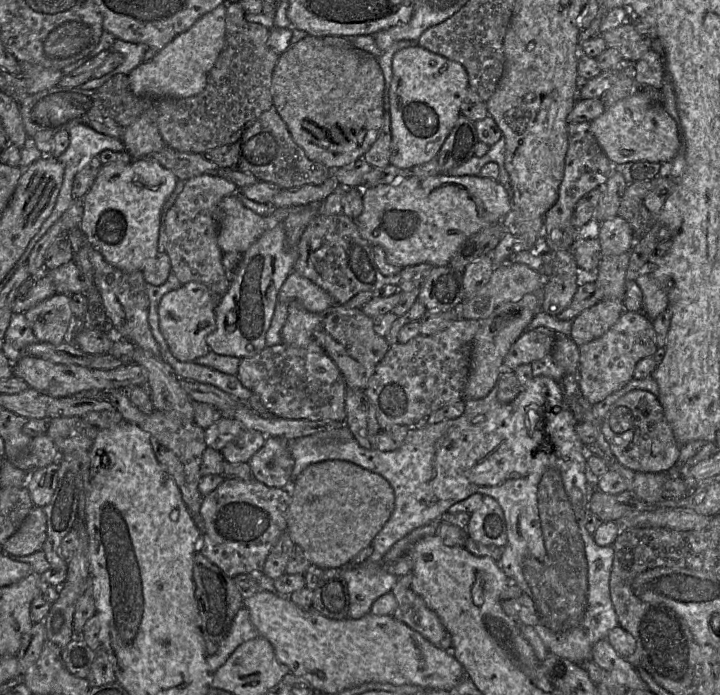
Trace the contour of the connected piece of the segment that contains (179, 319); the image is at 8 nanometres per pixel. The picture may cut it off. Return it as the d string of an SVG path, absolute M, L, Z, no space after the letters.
M189 282L166 293L159 305L161 331L173 355L183 362L194 362L210 352L207 336L217 327L216 306L218 299L207 286Z

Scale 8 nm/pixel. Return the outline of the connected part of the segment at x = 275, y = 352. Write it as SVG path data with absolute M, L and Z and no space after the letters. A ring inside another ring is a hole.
M314 342L305 348L283 343L266 346L254 357L241 359L237 376L244 387L260 397L271 416L345 422L345 379L331 357Z

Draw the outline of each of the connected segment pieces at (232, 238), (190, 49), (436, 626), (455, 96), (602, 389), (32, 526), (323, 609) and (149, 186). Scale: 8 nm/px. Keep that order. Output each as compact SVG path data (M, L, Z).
M237 195L224 197L220 204L218 245L223 254L244 253L266 230L283 222L295 209L279 207L268 215L258 215L246 208Z
M220 5L202 16L190 29L176 36L149 61L144 61L129 74L133 94L145 98L188 98L200 94L225 45L227 5Z
M411 573L399 577L391 591L397 600L393 617L419 632L437 648L450 649L452 647L450 633L423 598L412 590L412 577Z
M418 44L396 52L392 60L392 71L389 94L392 134L390 164L412 169L437 158L461 115L469 77L458 62L430 52Z
M624 311L601 337L579 347L577 373L579 395L589 405L597 404L633 379L636 364L657 351L652 321L643 312Z
M34 506L19 529L1 546L4 553L28 556L40 550L47 538L47 518L43 507Z
M340 568L325 570L320 585L314 590L312 610L334 620L349 617L350 595L343 572Z
M137 159L131 163L111 162L101 167L88 193L83 197L81 230L91 245L109 264L125 272L142 271L147 261L159 254L162 208L177 184L177 176L153 159Z

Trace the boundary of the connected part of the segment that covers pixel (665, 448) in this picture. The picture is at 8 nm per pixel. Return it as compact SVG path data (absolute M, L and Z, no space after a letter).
M634 390L622 396L599 424L614 457L634 472L666 473L679 459L681 445L665 418L658 397L651 392Z

